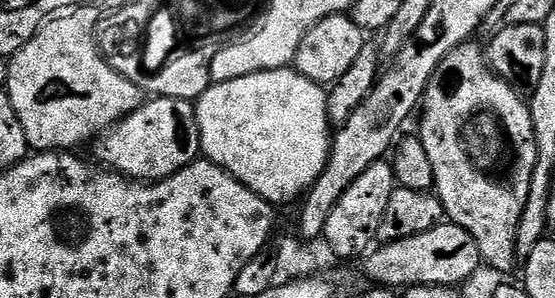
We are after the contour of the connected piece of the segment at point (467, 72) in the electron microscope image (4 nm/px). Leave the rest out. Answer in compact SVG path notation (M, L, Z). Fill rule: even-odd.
M466 43L459 46L441 60L439 67L435 67L435 75L431 75L431 83L427 83L425 97L419 106L419 118L421 117L419 136L423 148L427 151L428 158L431 159L431 171L435 173L433 189L437 198L443 203L446 218L452 224L463 227L467 231L467 235L471 235L471 239L475 239L475 247L479 247L482 262L486 266L490 265L497 273L509 273L513 268L518 268L519 265L515 255L515 231L519 231L519 219L523 215L523 207L527 207L527 195L531 191L531 175L535 171L535 163L537 162L537 140L526 98L509 82L504 81L489 68L486 50L482 46L480 49L479 46L473 44Z

